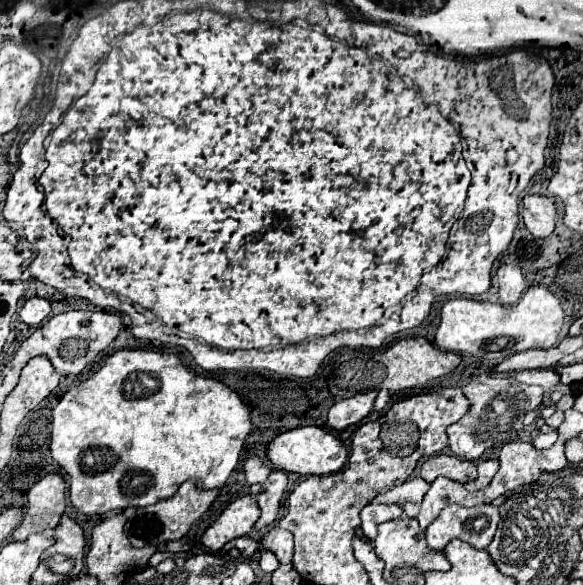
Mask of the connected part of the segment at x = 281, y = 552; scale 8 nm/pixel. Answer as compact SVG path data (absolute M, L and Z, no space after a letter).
M271 526L261 536L259 546L263 550L273 552L281 564L291 562L291 558L293 558L293 534L289 530L283 530L281 526Z

